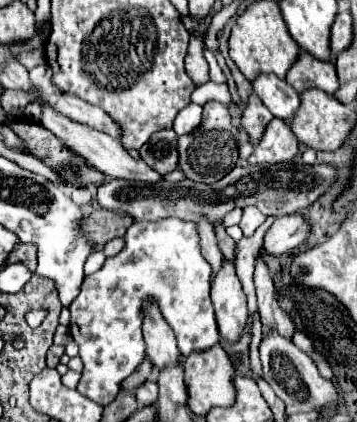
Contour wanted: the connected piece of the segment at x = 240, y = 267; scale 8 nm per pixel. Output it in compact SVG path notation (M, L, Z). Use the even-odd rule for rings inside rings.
M268 216L253 237L243 236L237 242L237 275L239 275L239 281L241 281L243 291L247 295L247 307L249 311L247 327L250 333L253 329L253 314L257 313L258 310L255 287L253 287L253 269L255 269L256 255L261 249L263 237L274 220L273 216Z

